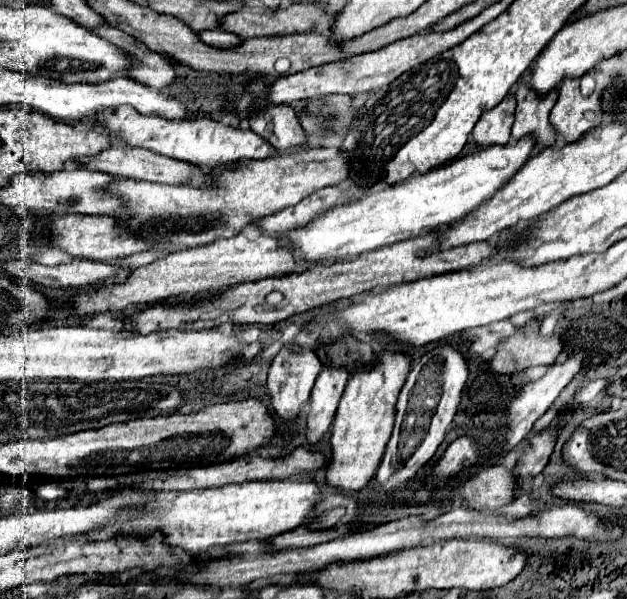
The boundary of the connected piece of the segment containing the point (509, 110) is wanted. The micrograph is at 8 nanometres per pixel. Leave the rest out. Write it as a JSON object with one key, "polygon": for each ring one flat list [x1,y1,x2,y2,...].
{"polygon":[[504,99,494,109,486,111,472,131,472,139,480,147,506,145,510,141,510,129,514,123,514,99]]}

